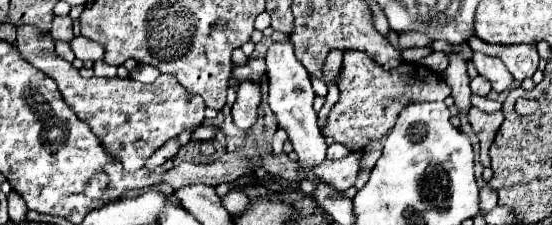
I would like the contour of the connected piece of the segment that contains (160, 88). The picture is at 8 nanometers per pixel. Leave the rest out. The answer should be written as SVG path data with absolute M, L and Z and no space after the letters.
M18 26L18 50L22 58L46 72L56 80L58 90L64 100L70 102L70 108L80 120L84 120L92 132L102 140L102 146L110 156L120 158L124 172L136 172L144 168L146 160L164 146L170 138L178 136L182 130L192 128L204 120L204 100L186 92L186 88L174 80L170 74L160 74L154 84L142 84L132 78L82 78L78 70L60 58L50 44L52 36L38 30L36 26Z

